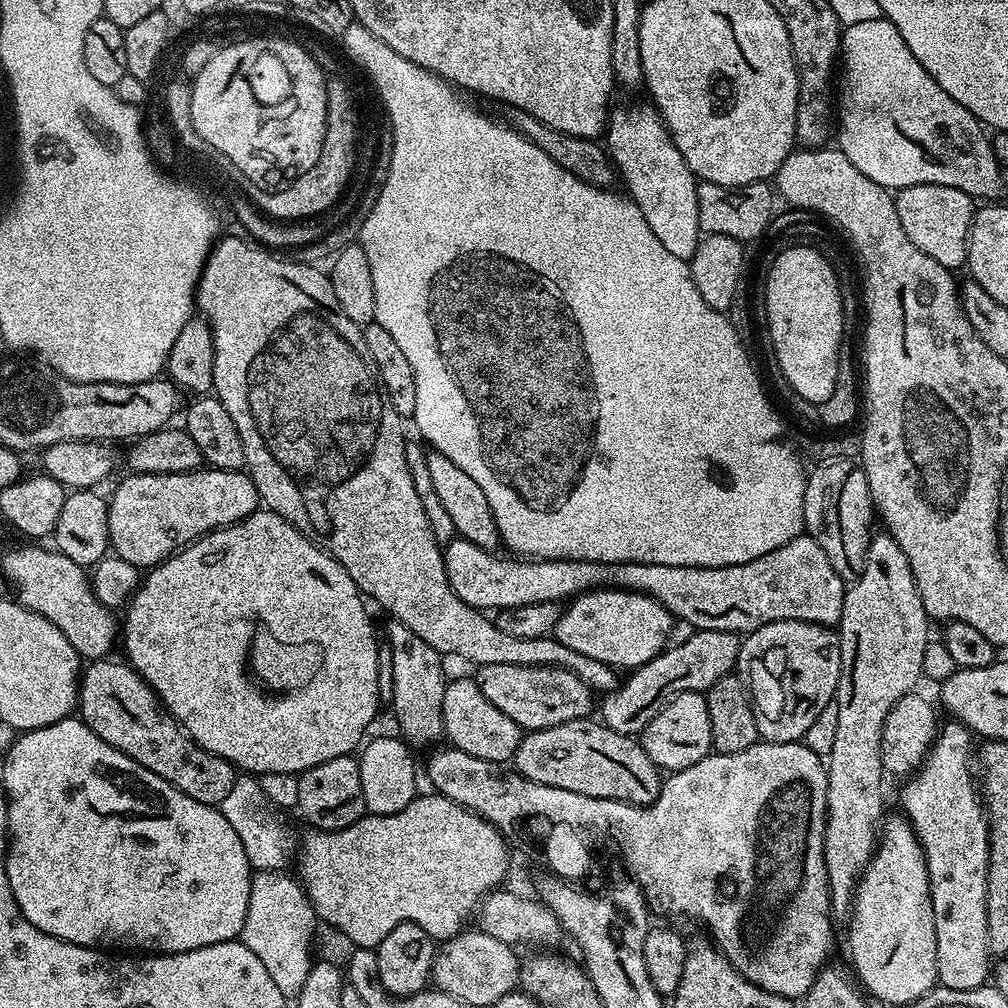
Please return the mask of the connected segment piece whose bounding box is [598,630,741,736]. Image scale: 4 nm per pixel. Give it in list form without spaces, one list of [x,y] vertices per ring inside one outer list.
[[[696,630],[691,634],[693,636],[686,637],[681,644],[673,643],[659,656],[635,669],[629,675],[632,676],[629,680],[627,677],[616,691],[607,693],[601,699],[604,701],[601,704],[599,701],[598,704],[598,716],[602,723],[618,734],[636,736],[643,733],[644,727],[660,713],[669,700],[683,692],[707,693],[714,682],[735,669],[741,642],[737,633]]]

